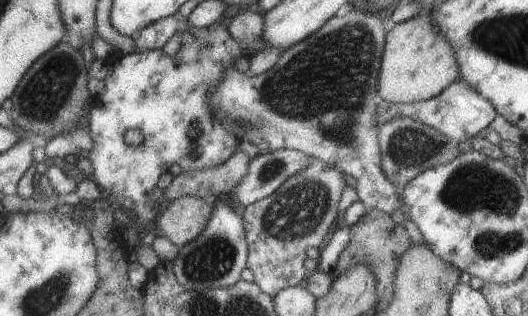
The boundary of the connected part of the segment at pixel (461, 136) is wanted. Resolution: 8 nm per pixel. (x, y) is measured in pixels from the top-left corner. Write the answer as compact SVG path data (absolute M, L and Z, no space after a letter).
M460 78L453 81L447 89L443 89L439 95L432 99L421 102L410 103L388 103L383 101L377 107L377 125L381 126L385 121L391 121L393 117L409 117L414 121L426 124L436 131L441 131L445 137L457 141L457 143L465 143L472 137L476 137L492 124L497 111L493 107L491 101L487 101L481 93L477 93L477 89L473 89L469 83L465 83Z

